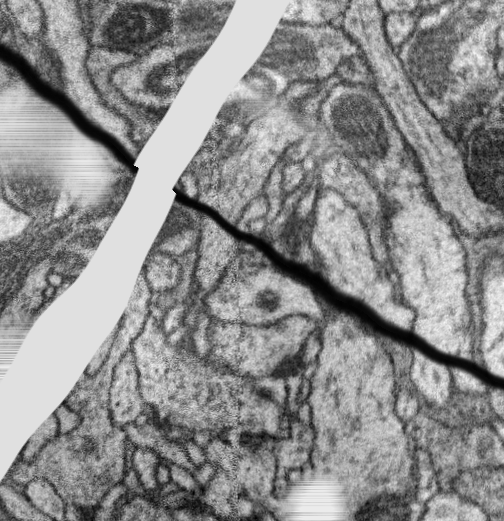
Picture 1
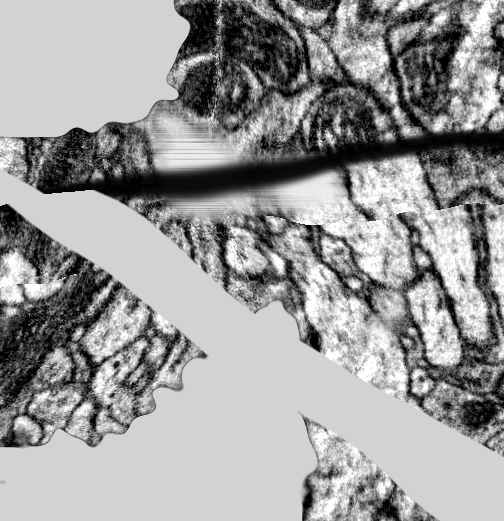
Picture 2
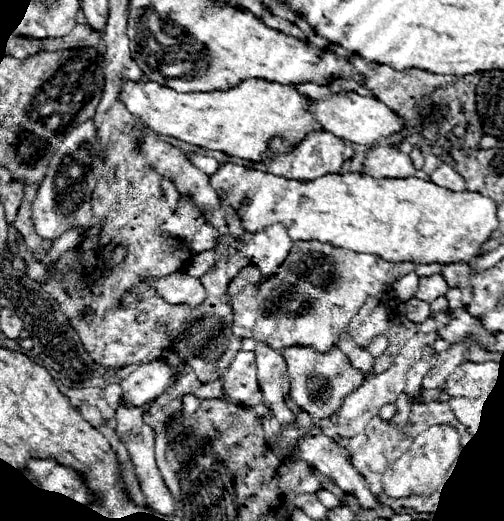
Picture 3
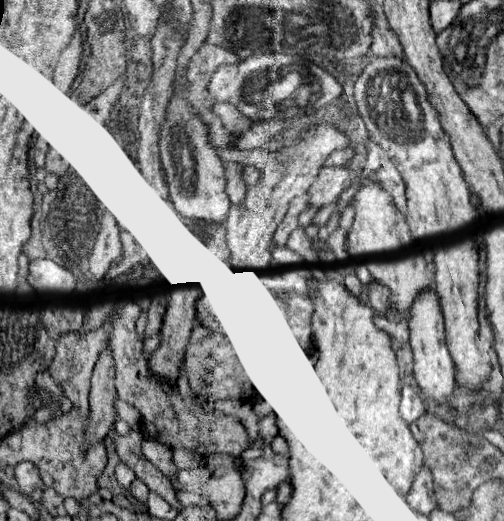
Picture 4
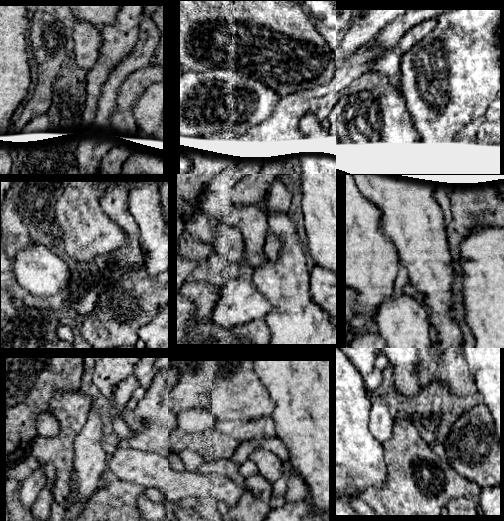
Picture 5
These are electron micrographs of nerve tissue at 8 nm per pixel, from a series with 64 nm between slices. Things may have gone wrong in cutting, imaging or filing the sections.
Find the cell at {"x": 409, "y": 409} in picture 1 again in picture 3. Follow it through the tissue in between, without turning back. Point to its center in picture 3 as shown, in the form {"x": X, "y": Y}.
{"x": 445, "y": 175}

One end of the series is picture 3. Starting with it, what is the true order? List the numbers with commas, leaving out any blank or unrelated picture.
3, 5, 2, 4, 1

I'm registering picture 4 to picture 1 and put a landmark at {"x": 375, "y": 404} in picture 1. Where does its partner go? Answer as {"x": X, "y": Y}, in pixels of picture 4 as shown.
{"x": 379, "y": 401}

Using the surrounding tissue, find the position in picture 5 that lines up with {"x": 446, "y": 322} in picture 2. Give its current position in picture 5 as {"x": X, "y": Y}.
{"x": 411, "y": 351}

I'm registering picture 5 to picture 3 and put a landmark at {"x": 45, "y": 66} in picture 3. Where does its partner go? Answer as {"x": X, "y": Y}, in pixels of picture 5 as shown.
{"x": 288, "y": 24}

